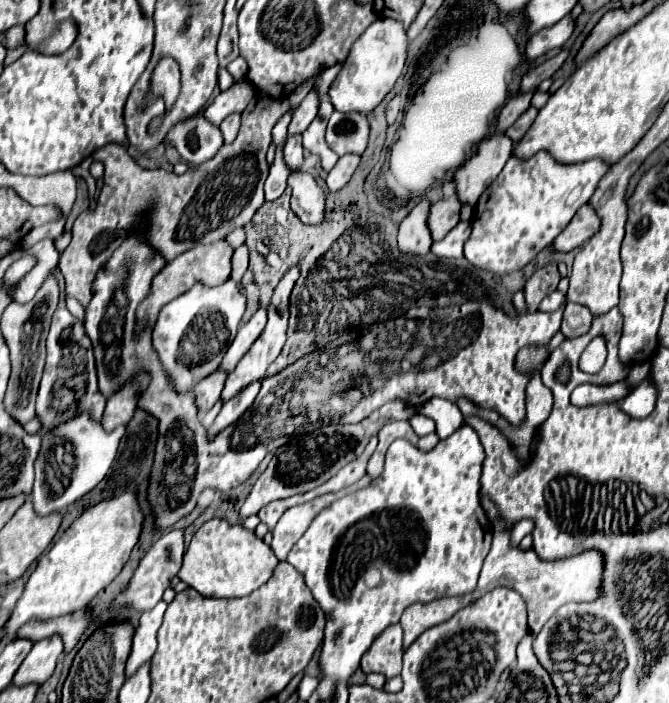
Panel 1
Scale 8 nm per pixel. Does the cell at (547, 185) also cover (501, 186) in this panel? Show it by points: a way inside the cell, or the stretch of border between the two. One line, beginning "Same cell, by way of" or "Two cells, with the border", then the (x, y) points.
Same cell, by way of (544, 202), (521, 196), (503, 185)

